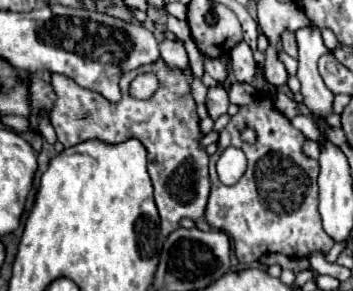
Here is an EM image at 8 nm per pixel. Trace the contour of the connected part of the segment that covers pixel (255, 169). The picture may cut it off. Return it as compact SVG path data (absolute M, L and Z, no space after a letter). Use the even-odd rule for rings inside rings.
M257 96L251 104L239 106L239 112L235 116L231 116L229 124L225 126L225 130L219 134L217 140L217 154L209 158L209 174L211 174L211 196L205 208L205 220L213 226L219 228L223 232L229 234L229 238L233 240L233 248L235 248L235 256L239 262L257 262L261 256L277 252L277 254L285 254L289 258L307 258L311 252L321 250L323 254L329 252L329 248L335 244L323 230L321 226L321 216L317 210L317 172L319 172L319 162L311 160L303 154L301 146L303 146L305 138L303 134L293 128L293 124L289 122L289 118L285 118L273 104L273 98L269 96ZM243 128L253 128L257 134L257 140L253 144L245 142L241 138L241 130ZM227 146L237 146L247 154L247 172L243 174L243 178L233 184L233 186L225 186L217 172L215 172L215 162L217 156L227 148Z

